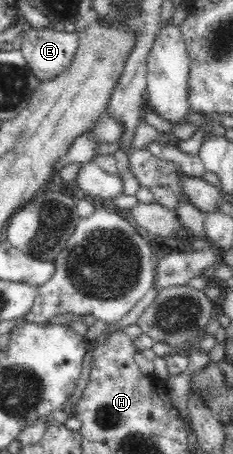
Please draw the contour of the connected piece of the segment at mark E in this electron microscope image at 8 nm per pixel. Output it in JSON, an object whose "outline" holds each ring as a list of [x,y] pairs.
{"outline":[[[33,27],[23,34],[18,42],[18,47],[22,50],[28,66],[30,66],[34,75],[41,80],[52,79],[62,73],[64,69],[70,67],[76,51],[78,51],[78,45],[80,45],[80,36],[78,36],[76,29],[72,32],[54,31],[50,27]]]}

